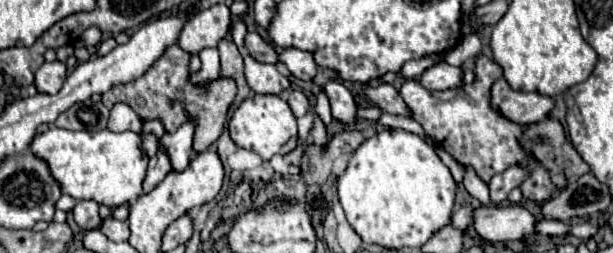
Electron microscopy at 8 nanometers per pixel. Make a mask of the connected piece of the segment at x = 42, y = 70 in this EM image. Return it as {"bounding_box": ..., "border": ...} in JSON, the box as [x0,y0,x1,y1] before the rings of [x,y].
{"bounding_box":[34,60,66,94],"border":[[[58,60],[52,64],[44,62],[36,72],[34,86],[42,94],[56,94],[62,88],[64,80],[66,80],[66,64],[58,62]]]}

